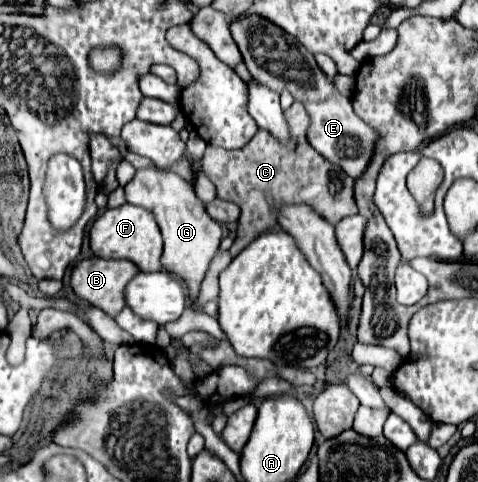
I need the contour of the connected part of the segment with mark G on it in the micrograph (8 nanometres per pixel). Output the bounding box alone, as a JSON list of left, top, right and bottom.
[124,168,222,304]

